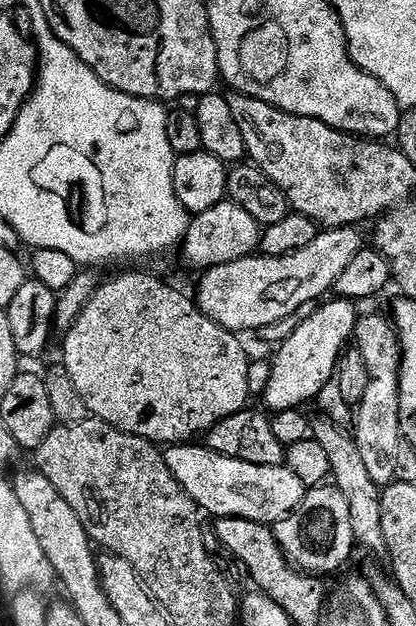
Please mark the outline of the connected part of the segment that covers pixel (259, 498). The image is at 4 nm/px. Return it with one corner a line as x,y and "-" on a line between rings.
171,444
163,450
169,472
185,488
200,511
220,518
244,518
254,522
274,524
293,513
305,500
309,487
301,484
286,464
281,466
258,466
245,464
245,460
233,460
207,449
203,444

